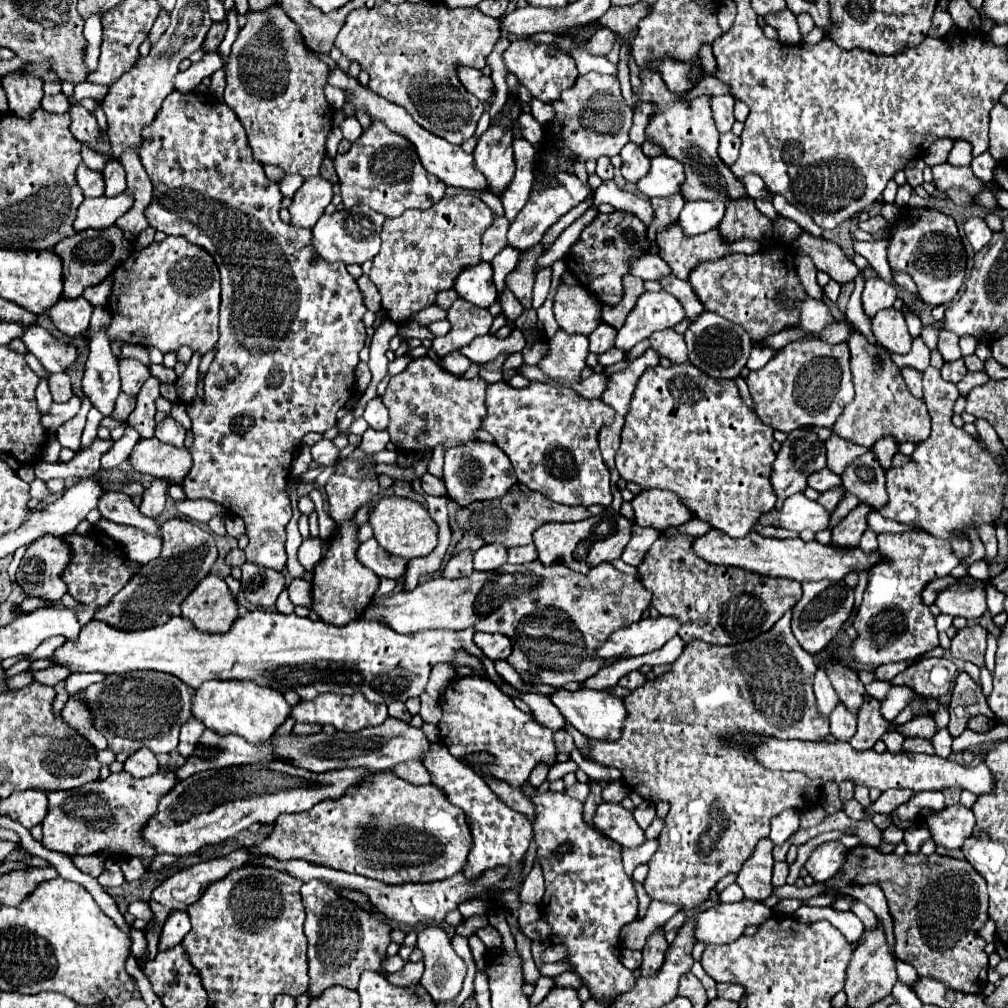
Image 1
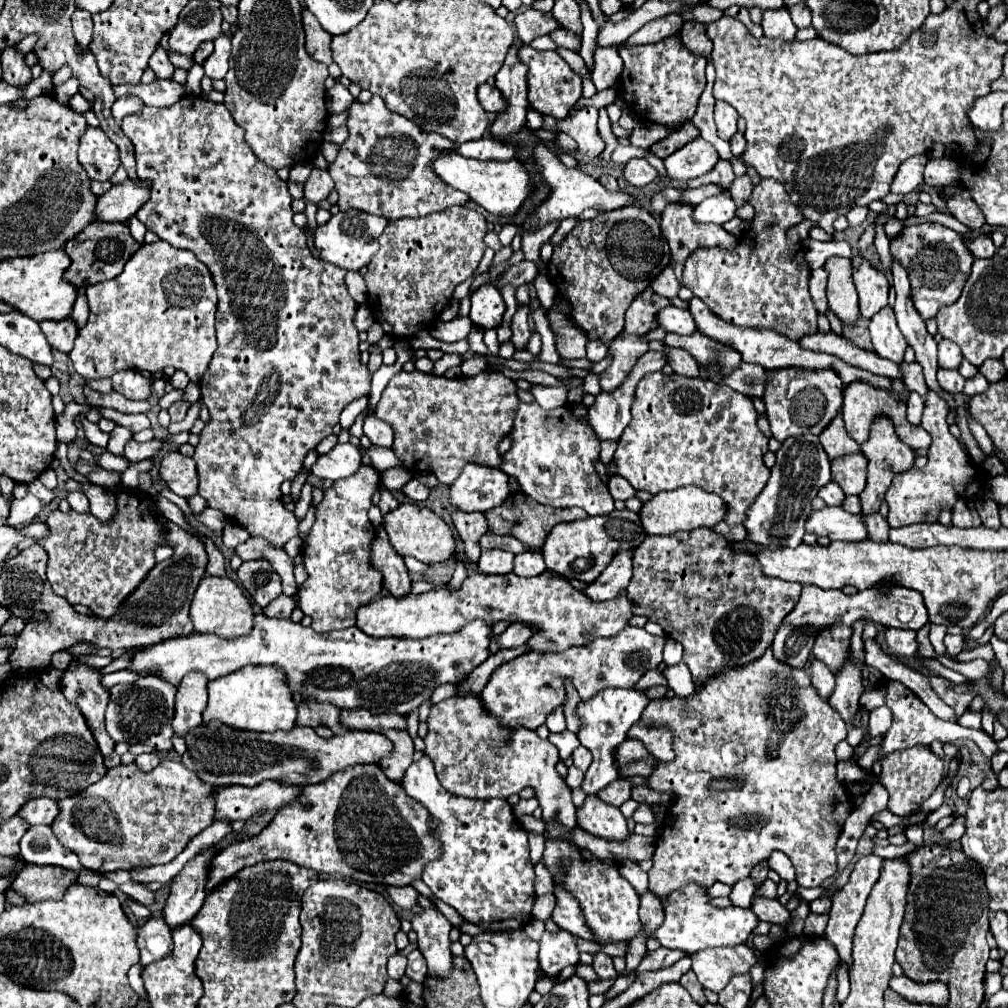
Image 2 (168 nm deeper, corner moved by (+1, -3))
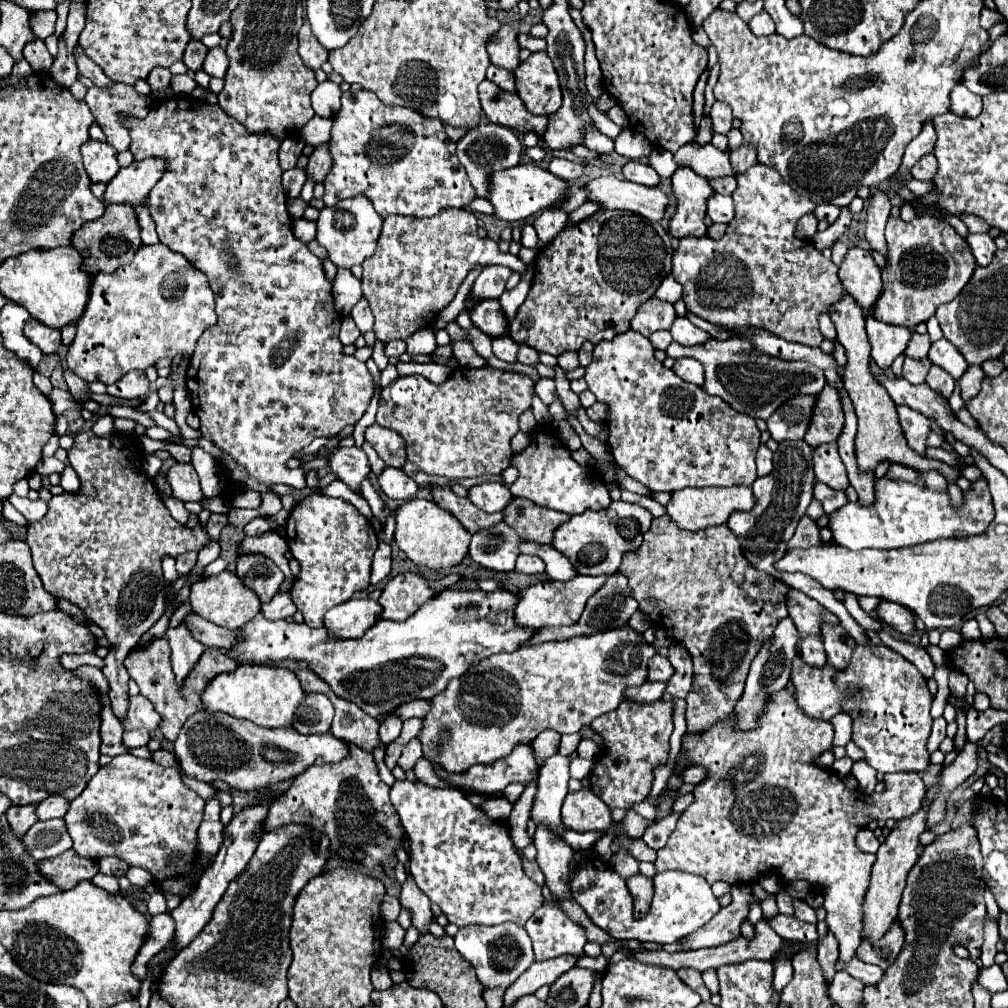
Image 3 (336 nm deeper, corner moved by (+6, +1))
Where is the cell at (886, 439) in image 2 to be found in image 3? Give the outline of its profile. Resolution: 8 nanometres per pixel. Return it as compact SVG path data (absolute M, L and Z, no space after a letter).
M846 293L844 299L834 305L830 319L836 325L836 333L838 333L836 341L846 349L846 357L848 357L842 381L844 381L848 397L854 403L854 411L858 417L858 433L856 433L858 467L864 471L874 471L880 461L894 461L894 463L902 463L906 467L914 467L918 471L936 469L948 481L956 483L956 477L960 475L958 469L954 469L954 467L950 467L938 459L920 457L918 453L912 453L912 449L908 449L908 443L904 441L904 433L902 433L900 423L898 423L896 403L888 395L888 391L870 373L870 341L868 341L868 335L864 329L866 321L864 321L864 311L860 309L860 305L856 305L856 301Z

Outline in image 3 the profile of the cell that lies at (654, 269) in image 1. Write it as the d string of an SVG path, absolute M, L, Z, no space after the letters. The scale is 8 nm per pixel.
M668 275L668 277L662 281L660 289L656 291L656 297L658 297L660 301L668 301L668 303L674 305L676 301L682 299L682 285L678 285L678 281L676 281L672 275Z

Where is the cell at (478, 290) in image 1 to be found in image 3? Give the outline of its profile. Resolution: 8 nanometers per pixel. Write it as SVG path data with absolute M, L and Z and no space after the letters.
M498 301L476 303L474 309L470 311L470 317L472 317L472 323L484 333L488 333L492 339L502 337L508 331L508 319Z

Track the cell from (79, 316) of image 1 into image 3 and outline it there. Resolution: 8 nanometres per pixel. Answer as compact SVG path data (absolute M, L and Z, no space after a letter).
M30 319L28 325L24 325L24 337L28 337L28 341L32 341L46 355L56 353L56 349L62 345L60 331L46 327L36 319Z

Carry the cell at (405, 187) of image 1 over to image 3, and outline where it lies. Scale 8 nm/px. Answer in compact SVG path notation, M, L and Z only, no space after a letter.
M346 91L342 95L342 107L332 119L332 169L324 179L326 193L322 201L332 207L342 199L366 195L372 201L376 213L380 213L380 217L412 215L418 219L434 217L446 207L468 207L468 203L474 199L474 189L456 157L456 143L466 131L468 129L460 129L454 125L446 125L444 131L444 121L424 117L408 107L388 107L380 103L372 91Z

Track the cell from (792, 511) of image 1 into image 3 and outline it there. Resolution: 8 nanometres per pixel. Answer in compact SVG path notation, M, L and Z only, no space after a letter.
M882 477L874 483L874 505L860 505L860 503L848 503L836 513L830 515L828 527L834 533L834 541L842 547L848 547L852 551L860 549L898 549L898 547L910 547L926 541L936 541L936 539L958 539L964 535L980 535L986 531L994 517L994 507L992 507L992 497L988 493L988 481L984 477L976 479L968 491L964 491L964 503L960 507L954 507L950 501L948 491L932 491L928 487L918 487L908 481L900 479L890 479Z

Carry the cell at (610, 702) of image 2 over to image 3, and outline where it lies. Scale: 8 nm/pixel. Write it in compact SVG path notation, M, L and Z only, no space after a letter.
M646 681L646 683L640 685L640 687L626 689L626 699L628 699L628 701L638 701L638 703L656 701L656 699L662 697L666 685L668 685L668 683L650 683L650 681Z

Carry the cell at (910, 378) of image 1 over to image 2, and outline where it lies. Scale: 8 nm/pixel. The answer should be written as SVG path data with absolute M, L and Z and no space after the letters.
M911 391L909 393L909 401L907 401L907 419L913 425L921 423L921 411L923 411L923 399L919 393Z

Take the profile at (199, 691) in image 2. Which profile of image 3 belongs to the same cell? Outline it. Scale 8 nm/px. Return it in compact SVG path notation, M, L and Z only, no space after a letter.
M184 623L174 629L168 629L166 639L170 641L170 649L172 649L172 667L174 667L176 683L182 685L186 675L192 671L192 667L204 653L204 645L192 637L190 629Z

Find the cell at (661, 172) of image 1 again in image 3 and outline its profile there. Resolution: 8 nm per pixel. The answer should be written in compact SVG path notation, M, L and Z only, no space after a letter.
M688 143L678 149L674 161L682 167L688 165L698 175L712 179L712 177L734 177L736 171L732 169L728 153L716 149L714 145L698 147L696 143Z

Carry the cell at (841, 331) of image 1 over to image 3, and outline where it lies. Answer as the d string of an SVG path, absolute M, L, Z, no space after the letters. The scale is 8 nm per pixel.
M906 357L904 361L904 379L908 379L910 383L914 385L920 385L926 381L926 373L928 369L932 367L932 361L916 361L916 359L910 359Z

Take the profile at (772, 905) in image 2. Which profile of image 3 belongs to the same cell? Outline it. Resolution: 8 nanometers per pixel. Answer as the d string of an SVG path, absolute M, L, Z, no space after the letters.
M776 915L774 919L768 921L772 925L772 929L788 941L796 941L796 943L816 943L818 939L818 931L816 925L812 923L804 923L796 917L786 917L786 915Z

